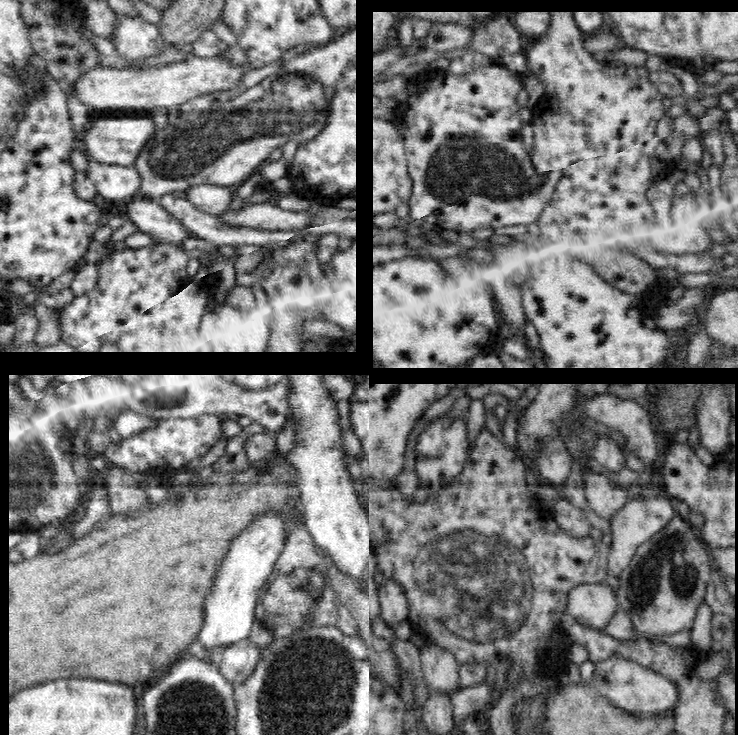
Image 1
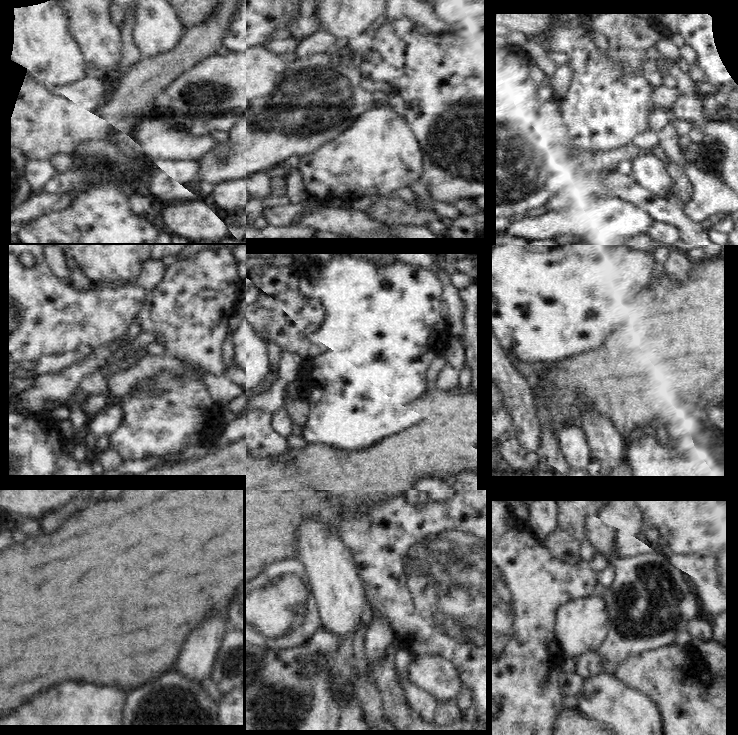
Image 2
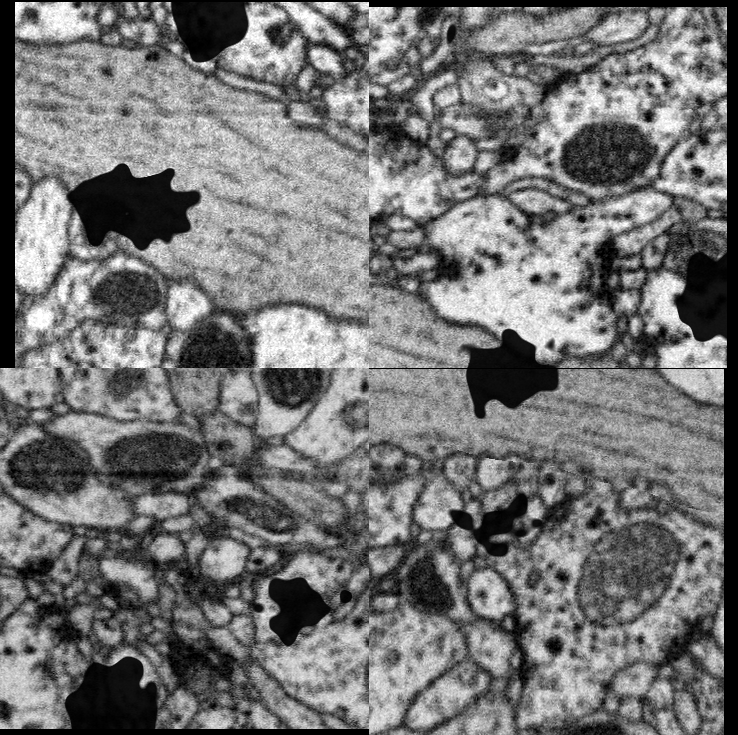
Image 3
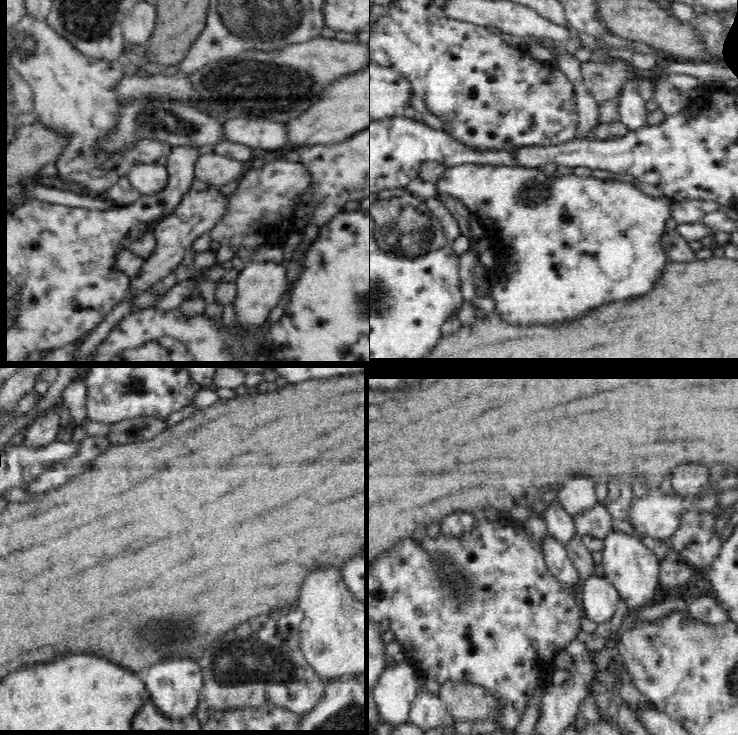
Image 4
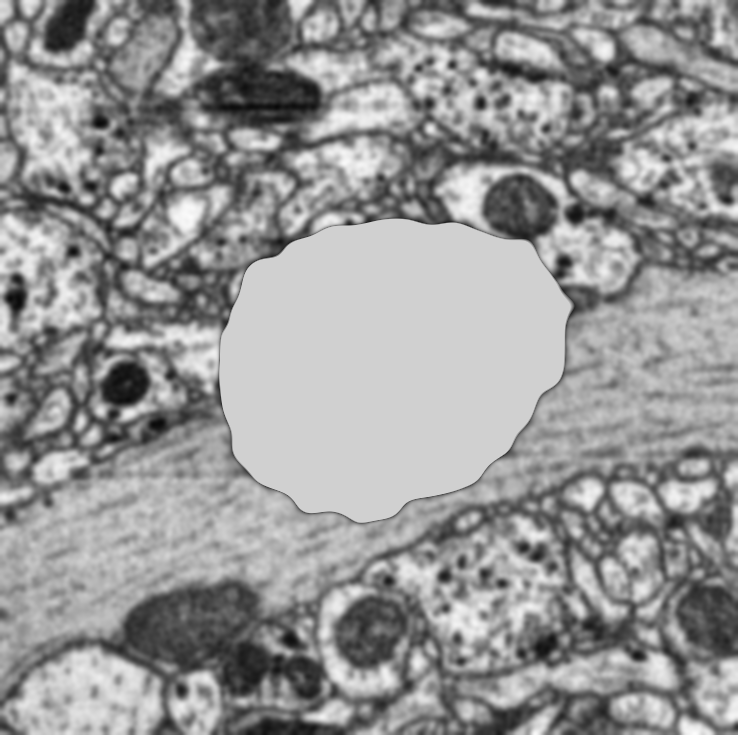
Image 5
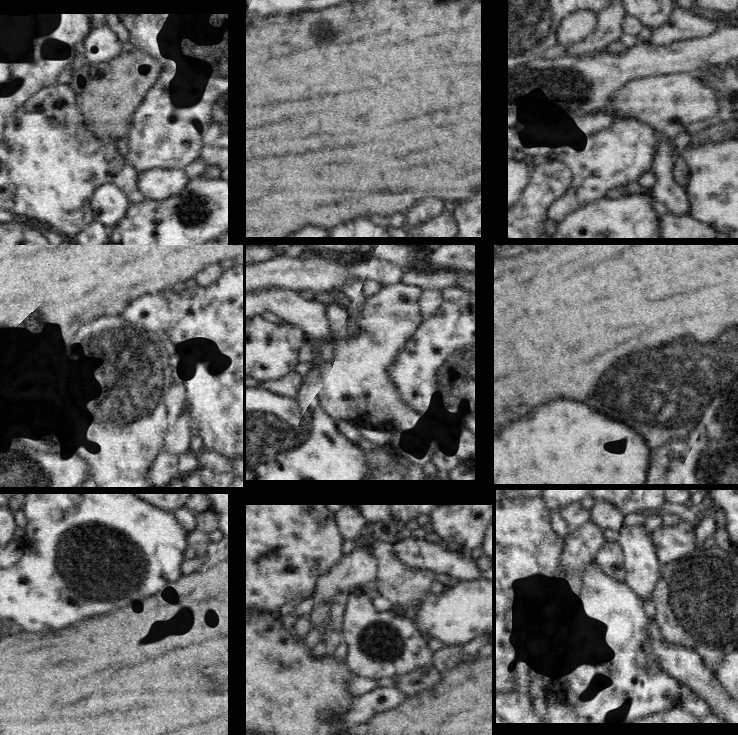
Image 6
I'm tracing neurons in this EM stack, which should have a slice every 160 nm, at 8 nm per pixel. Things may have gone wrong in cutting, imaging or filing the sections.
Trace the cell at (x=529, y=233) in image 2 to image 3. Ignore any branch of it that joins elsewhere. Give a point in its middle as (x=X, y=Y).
(x=535, y=202)

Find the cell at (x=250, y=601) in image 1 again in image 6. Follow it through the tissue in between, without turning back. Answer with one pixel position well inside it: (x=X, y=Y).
(x=670, y=465)

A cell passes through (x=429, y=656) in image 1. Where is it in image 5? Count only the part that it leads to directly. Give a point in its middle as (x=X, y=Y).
(x=628, y=665)

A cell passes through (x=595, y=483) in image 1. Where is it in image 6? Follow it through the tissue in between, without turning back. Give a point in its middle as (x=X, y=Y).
(x=642, y=565)

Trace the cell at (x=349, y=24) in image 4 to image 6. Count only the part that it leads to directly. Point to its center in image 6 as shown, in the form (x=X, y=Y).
(x=579, y=26)

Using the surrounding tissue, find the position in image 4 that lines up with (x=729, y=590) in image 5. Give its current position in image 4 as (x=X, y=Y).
(x=717, y=607)

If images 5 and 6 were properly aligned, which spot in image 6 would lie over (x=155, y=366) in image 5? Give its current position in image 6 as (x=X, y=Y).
(x=405, y=631)

